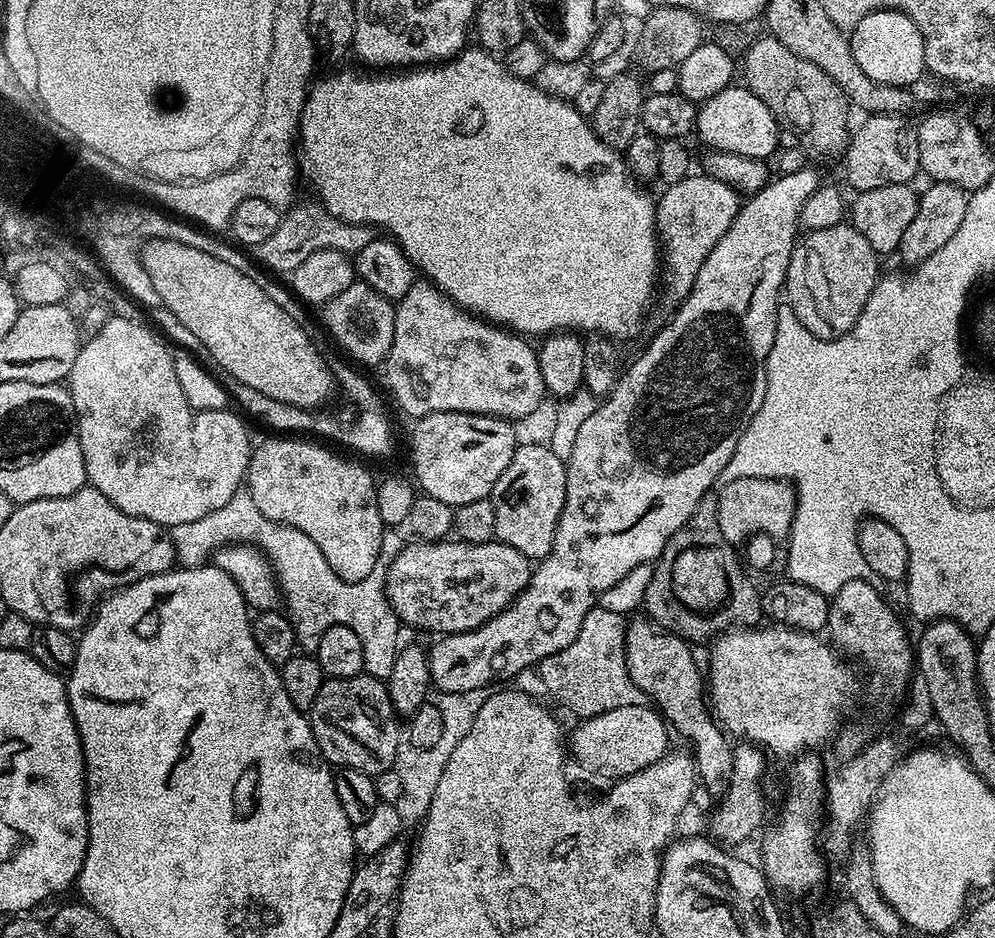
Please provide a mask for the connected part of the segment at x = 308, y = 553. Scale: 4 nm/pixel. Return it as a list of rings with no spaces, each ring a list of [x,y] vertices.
[[[246,490],[236,492],[234,498],[230,498],[226,506],[222,506],[222,510],[214,510],[214,514],[198,518],[198,522],[182,522],[173,524],[170,528],[177,559],[185,568],[205,567],[217,548],[229,544],[246,544],[259,548],[272,564],[299,647],[305,653],[315,653],[322,634],[326,634],[330,626],[350,626],[350,630],[354,630],[354,634],[358,634],[358,639],[362,641],[364,672],[382,681],[387,681],[390,670],[394,670],[398,645],[401,643],[402,625],[388,600],[388,593],[384,591],[385,570],[406,546],[406,540],[396,532],[399,531],[385,531],[380,547],[379,566],[365,580],[346,582],[338,578],[334,570],[330,570],[330,562],[326,562],[322,550],[318,550],[318,542],[314,542],[310,534],[302,534],[302,530],[294,526],[275,524],[270,518],[266,518]]]

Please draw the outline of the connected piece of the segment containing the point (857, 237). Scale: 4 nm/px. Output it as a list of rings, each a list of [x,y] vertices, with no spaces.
[[[851,223],[826,226],[826,230],[814,230],[799,237],[788,259],[788,275],[786,277],[786,304],[792,313],[819,340],[837,340],[844,336],[858,322],[870,294],[876,289],[876,281],[881,275],[878,253],[862,238],[859,230]]]

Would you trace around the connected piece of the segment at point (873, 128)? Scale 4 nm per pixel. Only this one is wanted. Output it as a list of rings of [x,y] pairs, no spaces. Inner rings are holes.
[[[869,115],[865,120],[868,121],[857,132],[855,129],[851,133],[842,156],[849,186],[861,193],[866,190],[878,190],[878,186],[915,181],[915,176],[920,172],[918,134],[915,127],[911,123],[908,125],[904,116]]]

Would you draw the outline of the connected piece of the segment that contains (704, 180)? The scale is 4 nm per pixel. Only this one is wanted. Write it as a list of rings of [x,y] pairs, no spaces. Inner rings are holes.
[[[693,174],[674,182],[658,196],[656,230],[662,245],[662,296],[671,306],[679,306],[692,293],[702,262],[722,242],[722,234],[730,230],[742,203],[741,193],[725,181]]]

